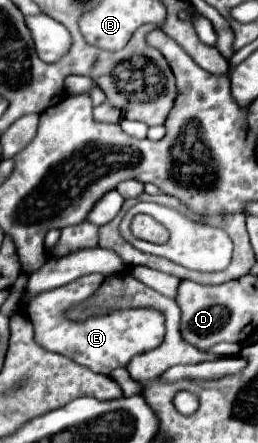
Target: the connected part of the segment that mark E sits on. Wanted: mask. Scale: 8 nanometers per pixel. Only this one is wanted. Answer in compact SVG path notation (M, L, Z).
M88 274L66 286L46 290L38 296L26 296L22 290L18 312L34 324L34 340L56 354L64 354L92 372L110 376L116 368L126 368L136 354L158 348L164 340L164 316L156 308L114 308L110 312L94 312L84 320L70 320L68 310L84 304L104 284L106 276Z

